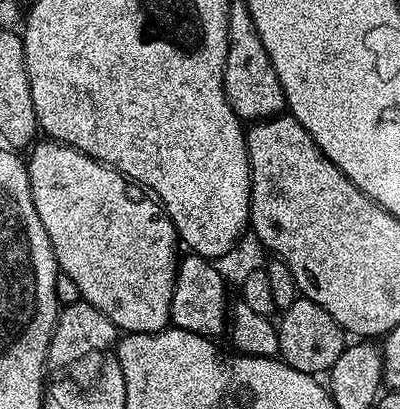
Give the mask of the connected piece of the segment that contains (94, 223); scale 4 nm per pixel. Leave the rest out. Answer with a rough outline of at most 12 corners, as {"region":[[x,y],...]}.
{"region":[[44,138],[34,210],[85,302],[169,327],[178,237],[139,184]]}

